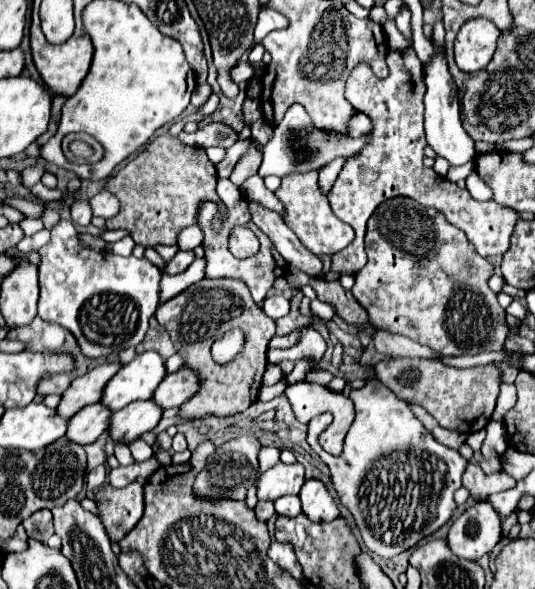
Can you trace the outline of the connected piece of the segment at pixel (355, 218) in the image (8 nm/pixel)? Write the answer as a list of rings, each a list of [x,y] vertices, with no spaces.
[[[404,49],[404,51],[394,51],[394,59],[388,59],[388,69],[390,75],[386,79],[378,79],[372,71],[368,71],[370,67],[366,65],[364,69],[364,115],[368,115],[374,123],[374,131],[372,131],[372,141],[370,145],[366,145],[360,155],[356,159],[350,159],[334,187],[328,193],[328,201],[332,211],[336,213],[338,219],[342,219],[344,223],[352,225],[352,229],[356,231],[356,239],[342,251],[338,251],[336,255],[332,255],[332,271],[340,273],[340,275],[354,275],[358,273],[364,263],[366,263],[366,251],[364,251],[364,235],[366,235],[366,221],[368,217],[374,213],[374,209],[386,201],[390,195],[404,195],[404,197],[412,197],[414,201],[418,201],[424,207],[434,207],[440,213],[446,215],[446,219],[456,225],[458,229],[462,229],[466,233],[466,237],[474,243],[478,255],[488,257],[488,255],[504,255],[504,251],[510,247],[510,235],[512,229],[516,225],[518,213],[514,213],[512,209],[498,205],[494,201],[476,201],[468,189],[460,189],[456,183],[436,175],[434,177],[434,169],[426,169],[422,159],[424,159],[424,147],[426,143],[426,135],[424,135],[424,71],[422,71],[422,63],[416,57],[414,49]]]

